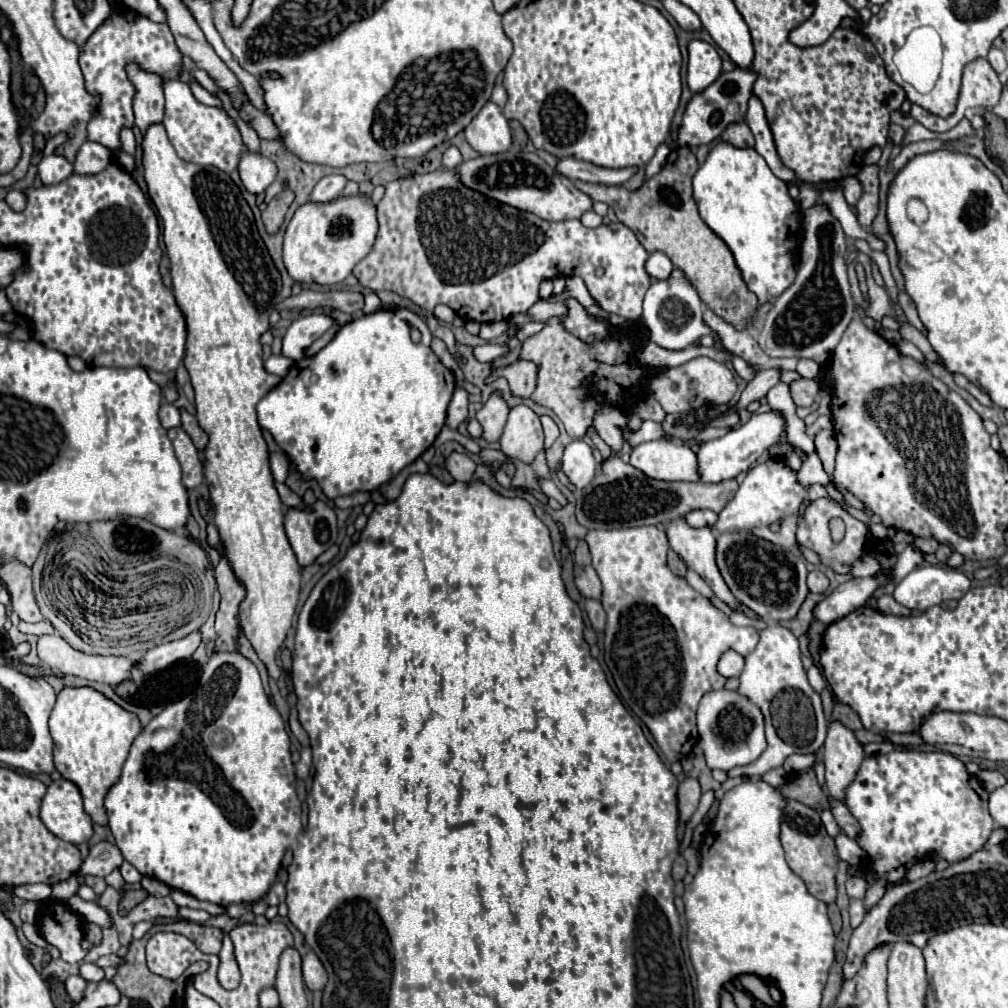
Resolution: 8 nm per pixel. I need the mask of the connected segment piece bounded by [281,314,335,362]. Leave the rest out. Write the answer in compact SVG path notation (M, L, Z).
M309 314L297 318L289 328L287 334L283 336L283 346L281 354L293 362L305 358L305 350L331 326L335 324L333 318L325 314Z

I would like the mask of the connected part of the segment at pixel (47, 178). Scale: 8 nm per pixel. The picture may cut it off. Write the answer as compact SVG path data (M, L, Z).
M51 154L39 162L37 170L41 182L45 186L53 186L53 184L63 182L69 174L73 174L73 162L69 162L61 154Z

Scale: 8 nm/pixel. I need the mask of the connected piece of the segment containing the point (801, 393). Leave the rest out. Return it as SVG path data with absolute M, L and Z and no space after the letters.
M799 378L797 382L791 382L791 396L797 406L805 406L805 408L811 406L815 402L817 392L819 392L819 384L815 380Z

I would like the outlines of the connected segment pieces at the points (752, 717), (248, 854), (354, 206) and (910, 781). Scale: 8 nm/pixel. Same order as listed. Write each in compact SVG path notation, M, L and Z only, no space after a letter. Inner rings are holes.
M719 692L719 694L707 694L701 698L701 704L699 704L699 710L697 710L697 728L699 728L699 748L703 750L705 754L705 760L709 764L713 764L713 768L721 768L721 770L731 770L733 766L733 760L741 762L739 766L745 766L745 764L751 764L755 762L767 742L765 742L765 730L763 730L763 714L761 710L757 710L757 706L753 706L747 698L739 696L737 692Z
M239 652L211 654L211 658L201 674L197 690L193 694L189 694L187 698L181 698L179 702L169 704L161 714L151 718L151 722L135 738L131 752L123 764L123 772L121 772L119 782L115 786L111 786L109 794L105 796L105 810L109 816L109 828L115 838L117 848L121 850L123 858L129 864L133 864L143 876L157 878L171 888L177 888L181 892L195 896L197 900L207 900L207 902L219 904L219 906L229 906L233 902L237 902L237 904L249 902L251 904L251 902L261 900L267 894L267 890L271 888L271 884L277 880L277 870L283 860L283 854L291 844L297 842L297 836L301 834L303 824L301 824L301 802L297 800L297 792L295 792L295 772L293 772L293 762L291 762L289 736L285 732L285 724L281 720L281 714L271 706L271 702L263 690L261 676L259 676L257 668L253 666L253 662L249 662ZM219 730L225 732L223 742L213 740L215 732L219 732Z
M355 194L351 198L337 198L329 204L303 204L285 230L283 262L289 276L295 282L315 284L339 284L343 282L353 266L365 258L375 242L377 218L375 206L367 196Z
M895 750L863 760L855 780L845 790L845 804L861 826L855 840L867 852L865 880L869 888L863 898L865 908L871 910L885 896L887 888L903 884L909 868L923 858L943 858L949 864L955 864L983 850L991 832L995 830L995 822L987 810L987 798L989 792L983 788L983 784L967 772L959 758L947 752Z

